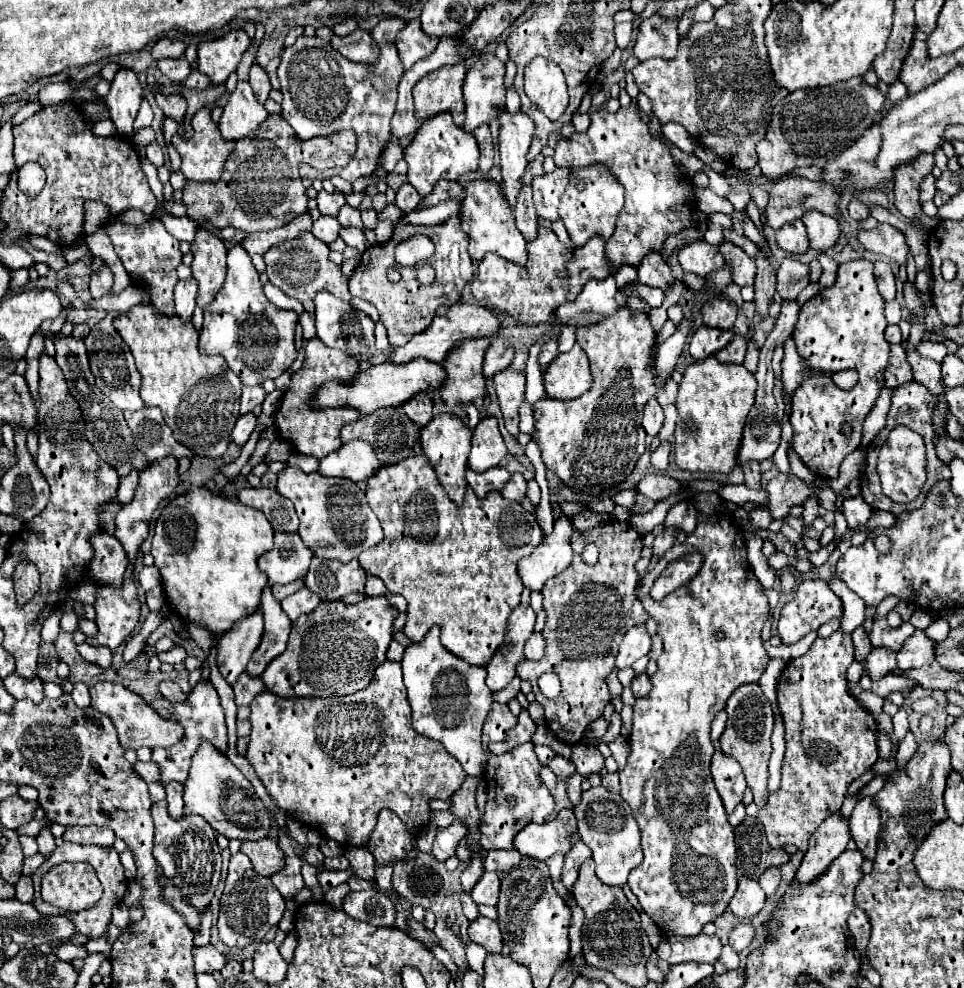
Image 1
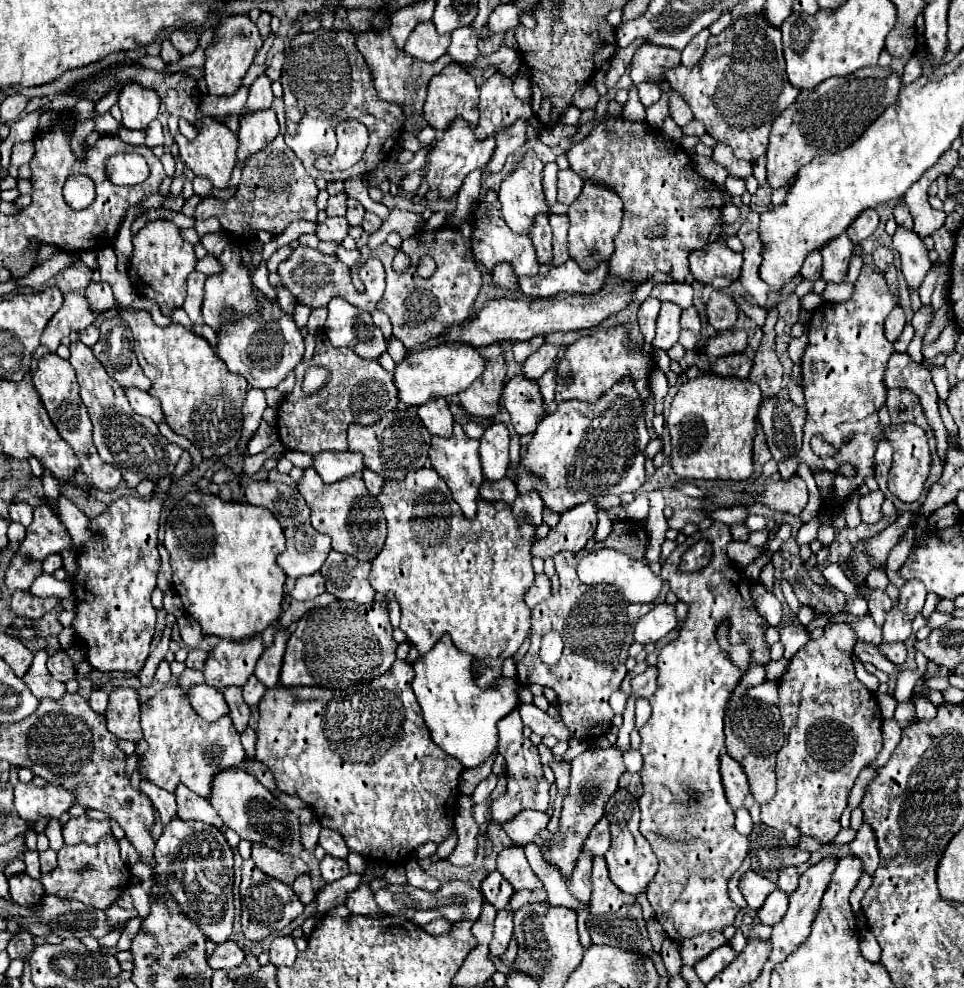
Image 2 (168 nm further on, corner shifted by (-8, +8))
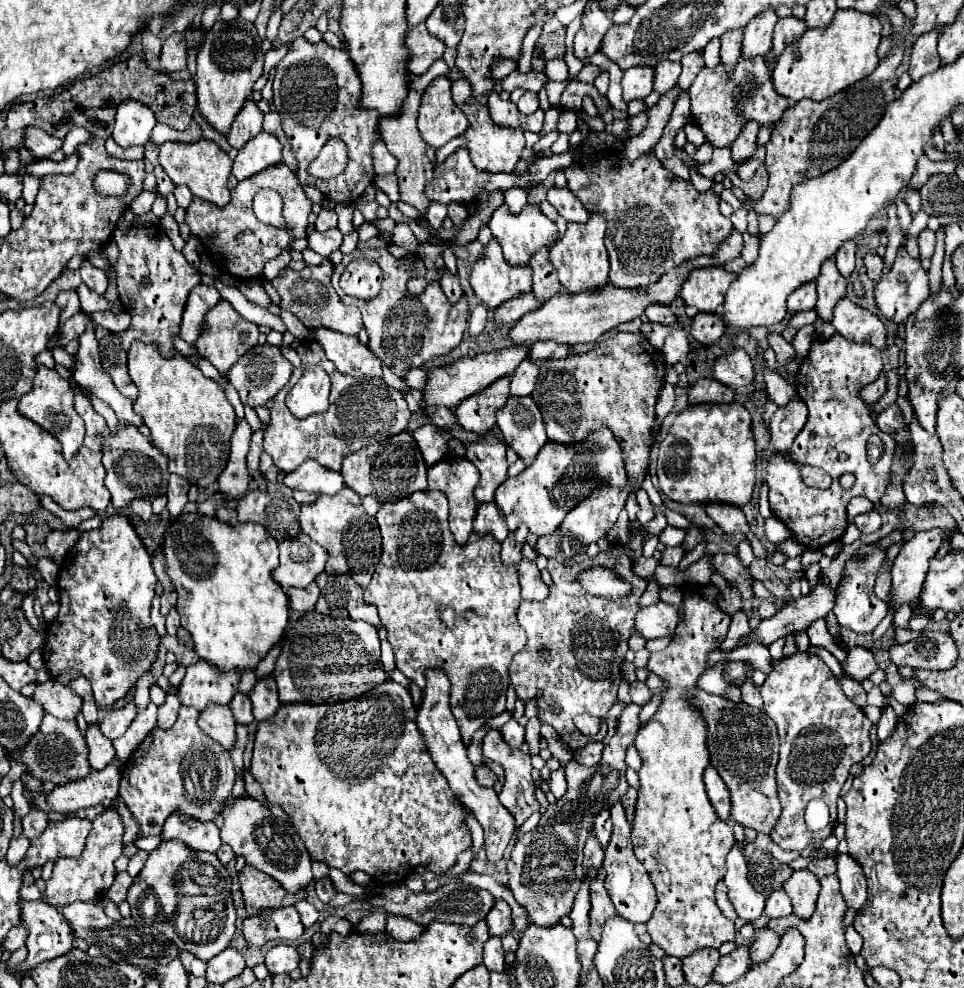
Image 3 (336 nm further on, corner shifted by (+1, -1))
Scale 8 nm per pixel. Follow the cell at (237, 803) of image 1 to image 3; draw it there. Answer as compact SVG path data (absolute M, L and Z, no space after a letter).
M249 796L231 798L221 810L221 818L221 840L227 842L235 854L243 856L247 864L261 868L289 892L297 892L311 882L311 856L303 840L299 838L295 828L291 828L291 824L285 826L285 822L281 818L275 818L271 810L265 808L261 802Z

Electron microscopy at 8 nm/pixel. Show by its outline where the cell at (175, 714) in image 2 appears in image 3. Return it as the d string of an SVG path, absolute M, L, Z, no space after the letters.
M181 706L178 712L177 722L167 728L153 728L147 738L139 744L139 748L133 752L133 756L123 766L121 774L121 788L119 794L125 800L127 808L133 812L133 816L141 824L141 834L159 834L163 828L163 822L177 810L185 816L199 818L199 820L215 820L225 804L225 800L231 798L231 788L235 782L235 766L227 750L223 746L215 744L203 730L197 728L195 710L189 706Z

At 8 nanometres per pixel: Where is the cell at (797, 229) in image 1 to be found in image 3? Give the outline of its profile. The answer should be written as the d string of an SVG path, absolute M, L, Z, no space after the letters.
M807 282L803 286L799 286L797 290L793 290L787 298L787 308L789 312L797 312L797 310L811 310L815 308L817 302L817 292L815 292L815 282Z

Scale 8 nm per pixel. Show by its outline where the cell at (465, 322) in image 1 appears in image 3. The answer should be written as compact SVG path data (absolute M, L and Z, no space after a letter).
M697 256L689 264L681 264L675 272L667 272L659 282L643 286L643 288L617 288L613 284L607 284L599 290L585 290L581 294L555 294L551 300L547 300L541 308L527 312L513 328L509 328L507 338L513 346L531 346L535 342L547 342L553 340L557 344L579 344L579 342L595 342L603 332L629 322L633 318L639 318L643 314L643 308L651 302L661 302L669 304L677 294L683 284L683 280L689 276L693 268L703 268L703 266L721 266L717 264L711 256Z

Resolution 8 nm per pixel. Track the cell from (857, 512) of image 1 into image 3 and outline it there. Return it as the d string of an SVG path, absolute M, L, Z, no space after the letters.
M871 510L871 512L865 512L865 514L859 514L855 518L855 526L859 528L861 534L871 534L871 532L877 532L881 528L881 516L877 510Z

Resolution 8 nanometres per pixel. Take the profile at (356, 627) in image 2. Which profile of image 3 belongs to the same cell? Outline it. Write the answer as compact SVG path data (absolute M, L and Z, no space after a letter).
M307 612L303 618L287 626L283 636L283 650L273 670L281 704L309 702L309 704L335 704L351 700L369 692L387 680L381 664L377 628L347 618L327 618L317 612Z

